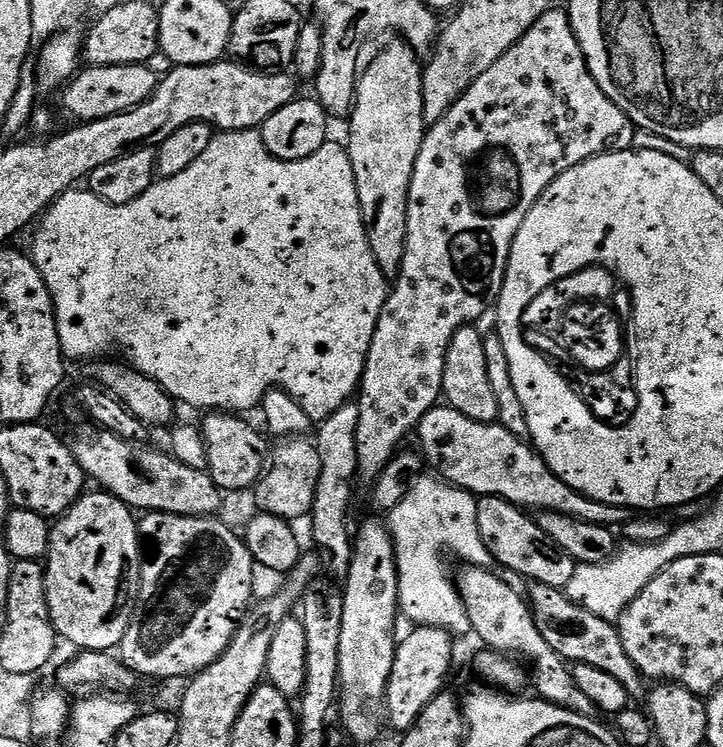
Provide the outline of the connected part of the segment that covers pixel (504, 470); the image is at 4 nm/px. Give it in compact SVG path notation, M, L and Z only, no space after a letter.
M447 406L432 408L420 419L414 429L414 436L420 439L419 455L433 473L446 484L471 492L473 496L497 496L509 500L521 510L540 508L541 513L557 512L585 520L591 524L623 526L633 519L631 508L612 508L597 500L586 498L562 482L546 466L539 452L531 443L510 434L499 422L483 424L466 418L458 410Z

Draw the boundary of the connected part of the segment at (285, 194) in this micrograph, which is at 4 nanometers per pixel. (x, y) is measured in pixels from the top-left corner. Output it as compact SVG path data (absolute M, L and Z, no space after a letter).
M242 130L241 132L220 132L219 134L213 135L210 146L206 146L206 151L204 151L192 165L186 166L186 170L182 170L182 174L174 174L174 178L166 178L165 180L157 179L146 190L146 194L134 198L134 202L111 204L102 198L98 198L90 191L76 191L80 190L63 192L62 195L48 207L47 212L43 213L42 219L39 221L39 224L41 223L40 229L37 230L36 237L32 240L32 249L30 249L30 255L36 264L36 269L42 274L42 278L46 282L46 286L52 295L52 305L56 311L56 325L58 326L60 348L64 351L65 357L67 357L69 361L80 360L79 362L84 362L89 358L99 357L101 355L99 352L102 351L103 348L108 348L111 344L117 344L120 348L128 348L128 356L132 359L128 359L131 367L160 384L174 401L180 404L181 402L189 404L192 408L219 410L229 414L248 414L244 412L250 411L251 408L259 409L264 395L270 390L277 388L281 392L289 392L291 396L295 396L297 400L303 403L308 417L310 417L313 422L319 422L330 414L334 414L334 410L338 410L344 404L349 403L349 401L357 395L360 382L364 378L364 367L366 366L366 358L370 350L370 342L374 338L376 323L382 314L382 306L388 300L390 280L378 266L378 262L370 250L370 242L366 238L366 226L362 218L362 210L358 206L358 186L354 186L354 166L350 166L348 149L343 143L335 144L335 142L329 142L324 144L322 150L314 150L314 154L310 154L310 158L302 158L301 160L279 160L271 156L266 150L263 135L261 135L259 131Z

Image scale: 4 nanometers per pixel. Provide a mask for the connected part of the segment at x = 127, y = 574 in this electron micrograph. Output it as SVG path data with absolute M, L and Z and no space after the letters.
M103 490L89 491L51 525L48 554L44 564L46 602L50 618L61 641L69 640L76 650L107 652L119 649L128 629L132 610L136 607L136 591L140 581L142 537L133 509L116 496Z

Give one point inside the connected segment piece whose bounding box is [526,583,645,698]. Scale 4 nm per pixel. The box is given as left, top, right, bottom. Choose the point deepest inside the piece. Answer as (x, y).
(577, 636)

